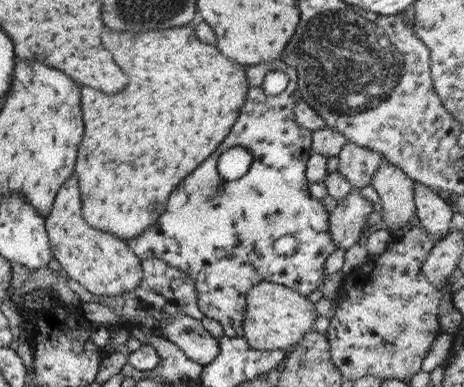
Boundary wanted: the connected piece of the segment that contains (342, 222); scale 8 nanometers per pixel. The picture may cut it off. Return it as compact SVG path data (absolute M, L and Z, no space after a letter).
M351 188L329 212L328 233L336 248L345 251L352 247L359 238L363 222L376 209L375 205L362 197L360 189Z

